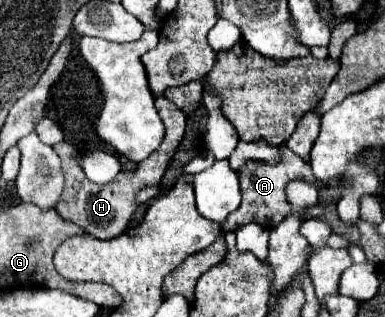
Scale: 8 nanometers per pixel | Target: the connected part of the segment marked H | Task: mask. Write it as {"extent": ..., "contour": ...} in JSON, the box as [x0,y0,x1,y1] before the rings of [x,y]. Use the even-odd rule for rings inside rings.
{"extent":[54,96,186,240],"contour":[[[156,96],[156,110],[158,110],[158,114],[160,114],[160,118],[162,118],[162,122],[166,126],[164,142],[160,144],[160,148],[156,152],[152,152],[144,162],[140,162],[134,172],[120,172],[114,178],[114,182],[110,182],[110,184],[104,184],[104,186],[92,184],[84,176],[82,168],[76,162],[76,154],[78,154],[76,146],[72,146],[68,142],[58,142],[54,146],[56,154],[62,160],[62,170],[64,170],[64,180],[66,180],[64,194],[60,196],[60,202],[54,206],[54,210],[62,218],[66,218],[70,222],[76,222],[88,234],[92,234],[92,236],[96,236],[100,240],[112,240],[112,238],[120,236],[128,228],[128,224],[130,224],[130,220],[132,220],[132,216],[134,216],[134,212],[138,208],[138,200],[136,200],[138,192],[142,188],[146,188],[146,186],[158,186],[160,184],[160,180],[162,180],[162,176],[166,172],[166,166],[168,166],[170,158],[174,156],[174,152],[176,152],[176,148],[178,148],[178,144],[180,144],[180,140],[184,136],[184,128],[186,128],[186,114],[176,104],[168,102],[168,98]]]}

